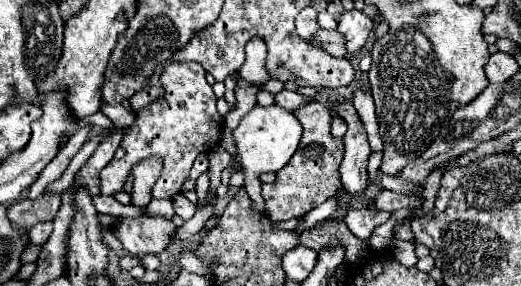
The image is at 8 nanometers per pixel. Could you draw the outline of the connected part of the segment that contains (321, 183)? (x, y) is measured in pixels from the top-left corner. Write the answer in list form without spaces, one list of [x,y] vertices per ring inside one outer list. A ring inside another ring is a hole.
[[[314,101],[314,103],[308,103],[300,109],[296,109],[294,115],[304,127],[304,135],[300,139],[298,151],[276,173],[274,183],[262,185],[262,195],[266,199],[266,215],[270,219],[280,219],[280,221],[302,217],[310,209],[318,207],[320,203],[324,203],[326,199],[330,199],[334,195],[334,191],[340,185],[338,167],[340,167],[342,155],[344,155],[344,141],[334,139],[334,135],[330,133],[332,111],[326,105]]]

